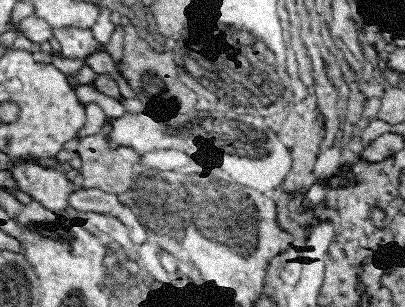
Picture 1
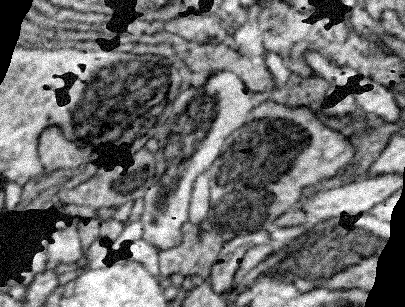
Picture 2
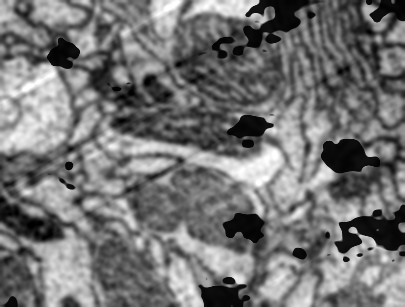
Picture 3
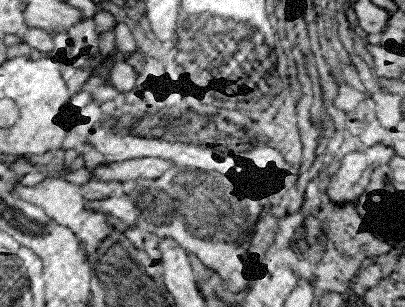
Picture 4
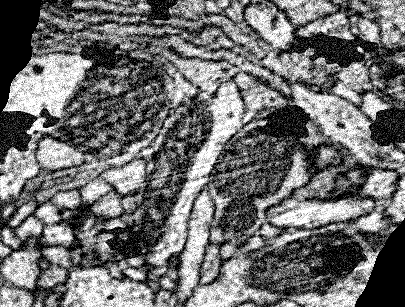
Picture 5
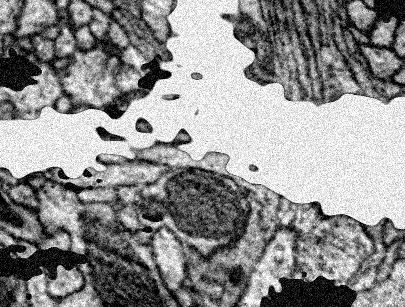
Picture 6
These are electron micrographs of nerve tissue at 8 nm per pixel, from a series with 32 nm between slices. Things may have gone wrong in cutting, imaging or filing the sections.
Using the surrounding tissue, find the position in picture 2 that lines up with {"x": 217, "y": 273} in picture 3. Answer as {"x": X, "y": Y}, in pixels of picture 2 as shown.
{"x": 322, "y": 169}

